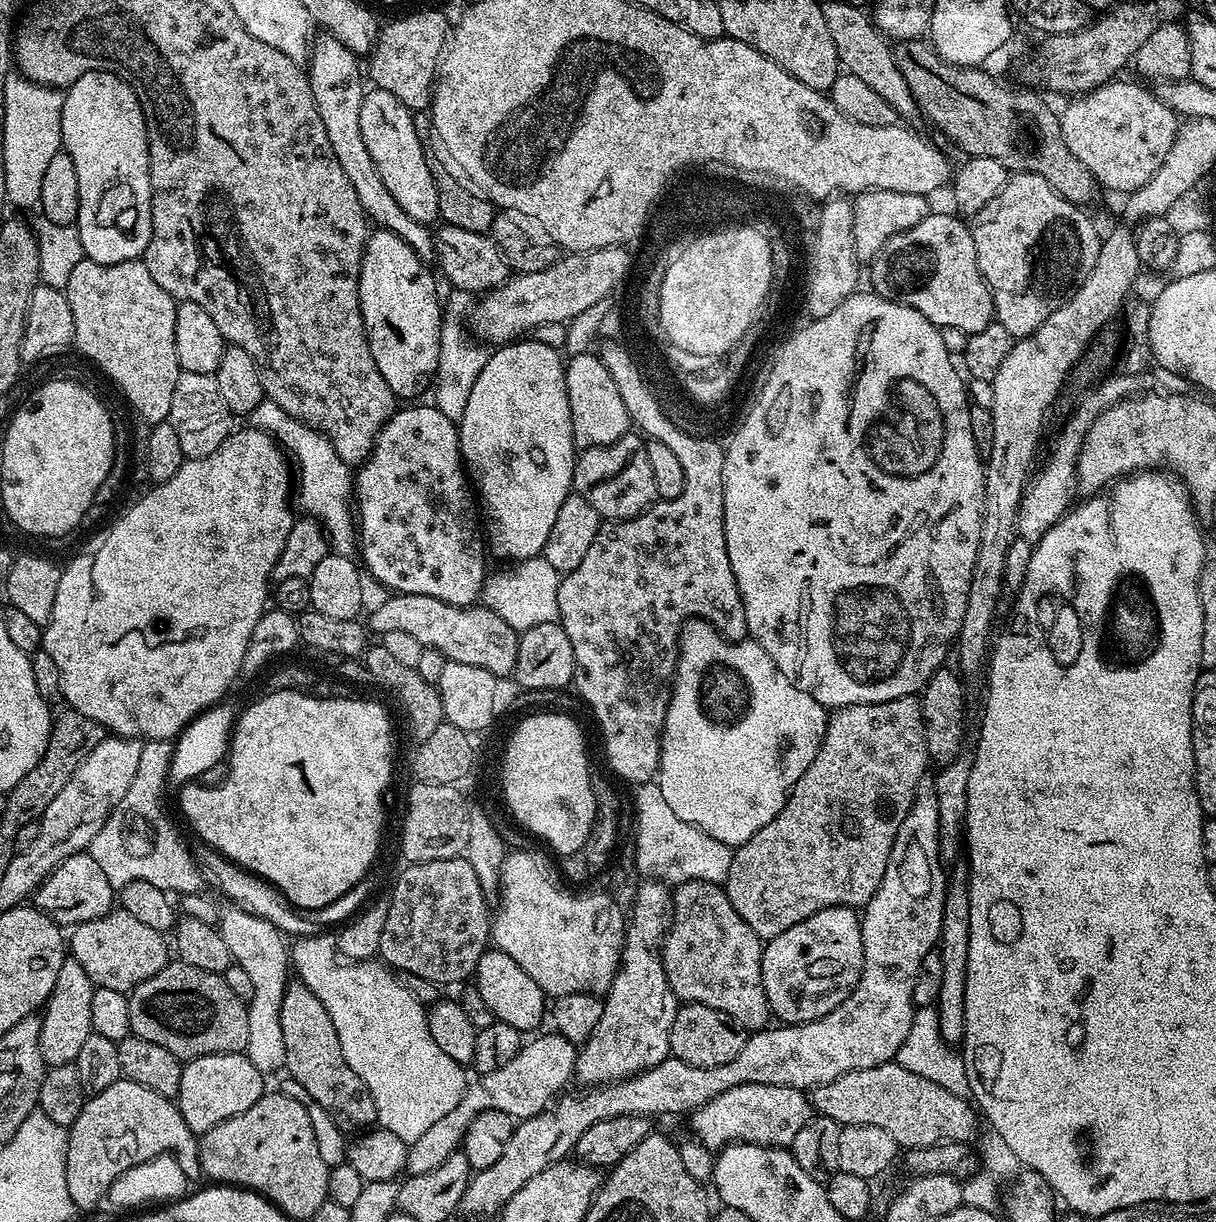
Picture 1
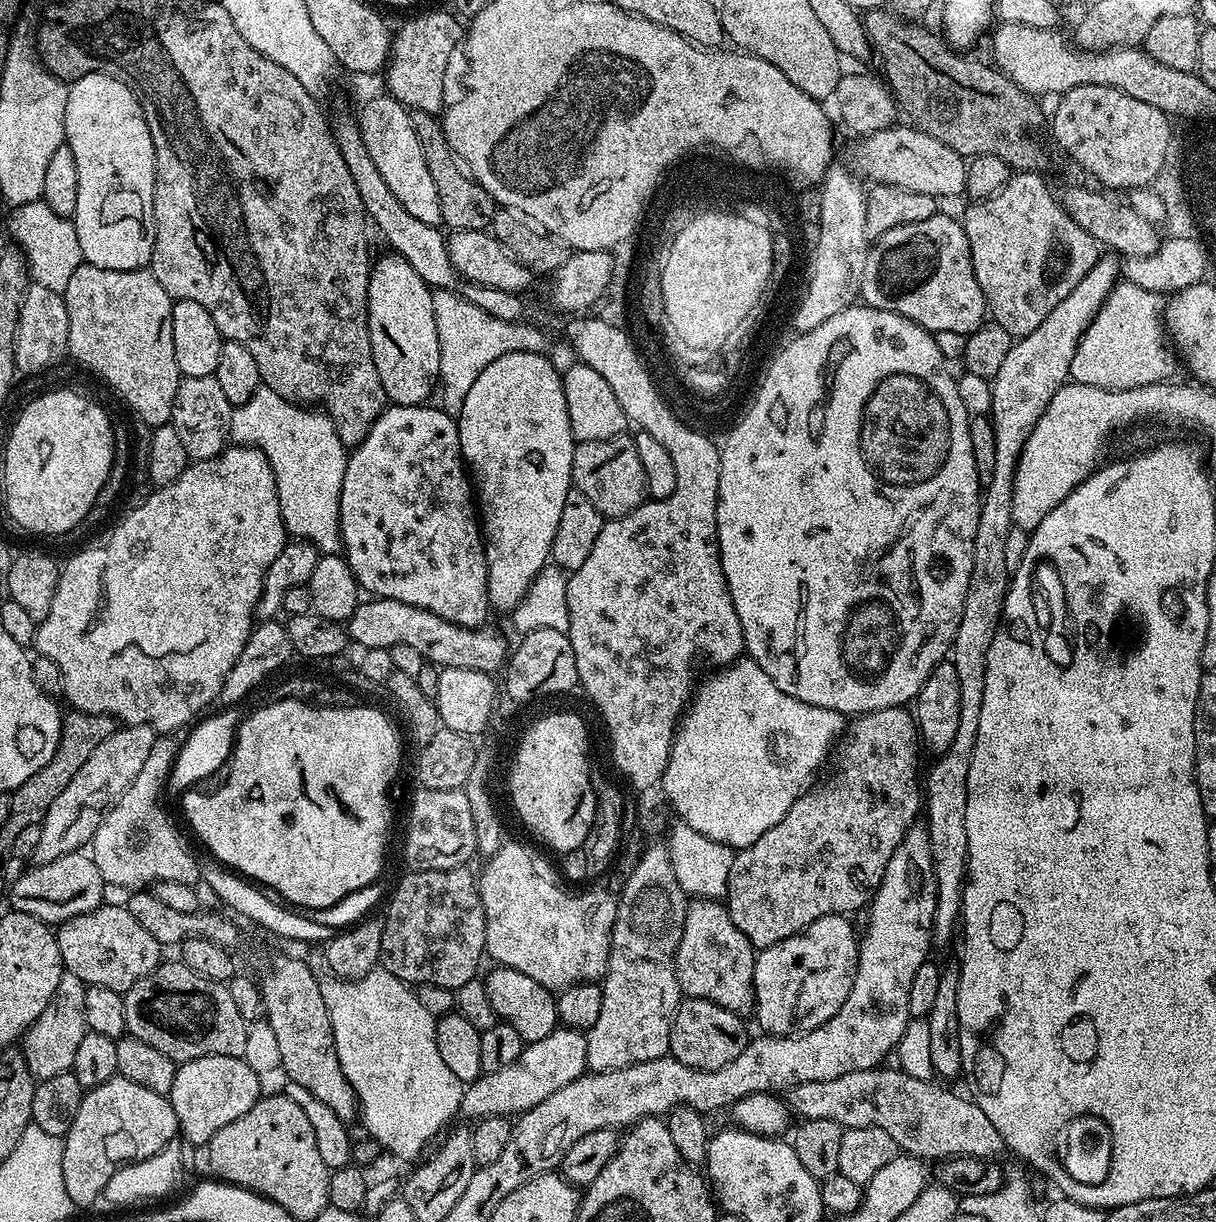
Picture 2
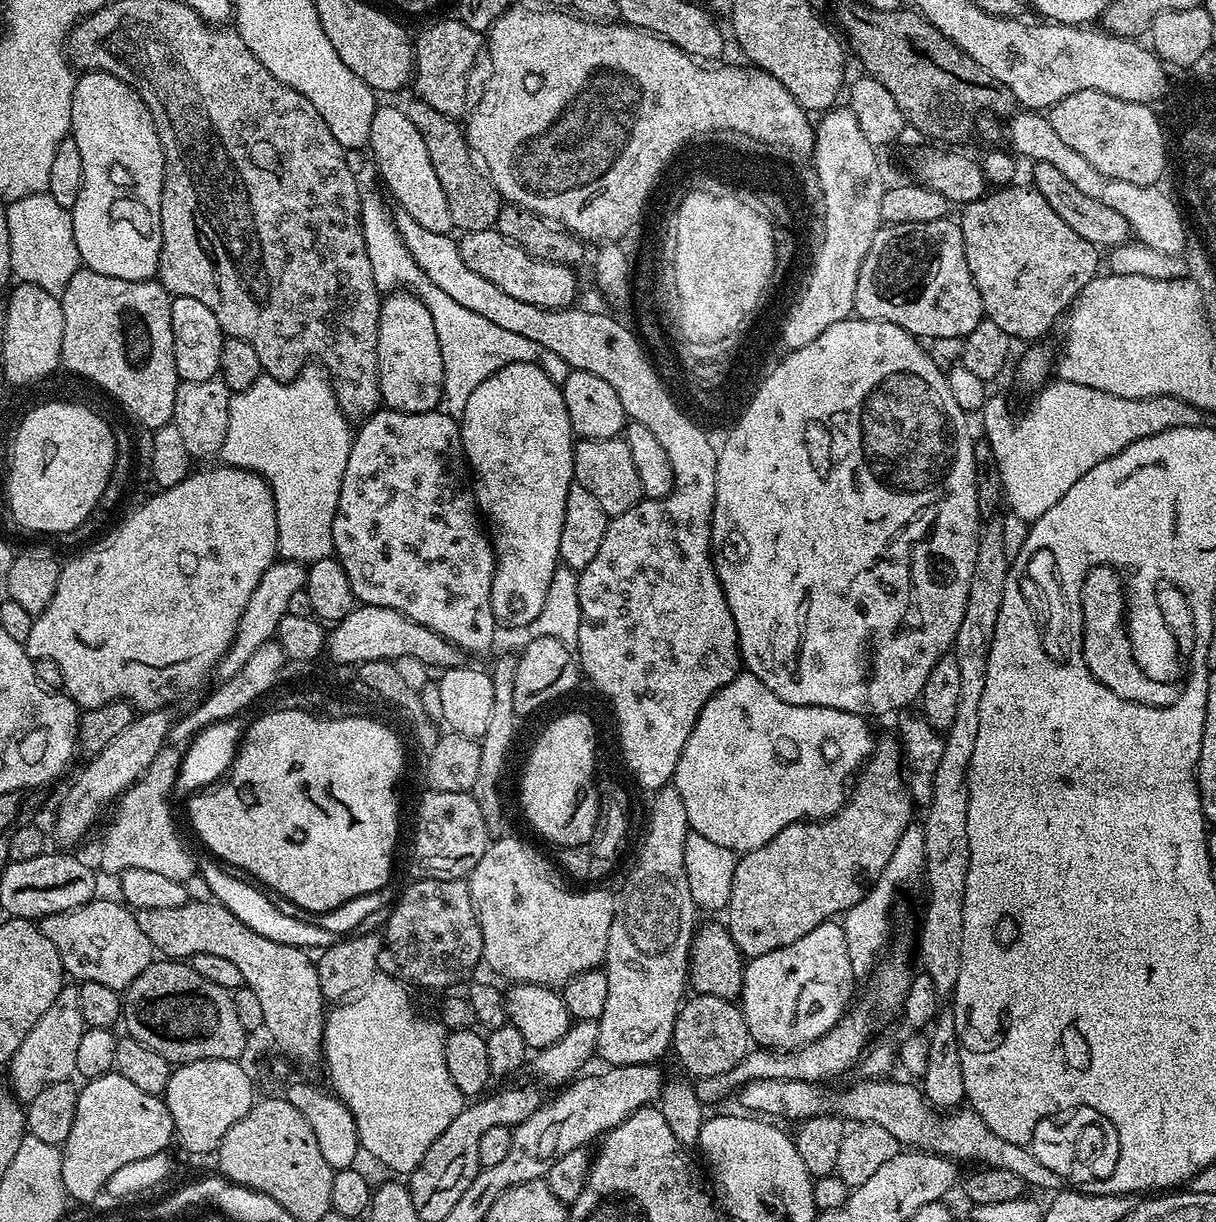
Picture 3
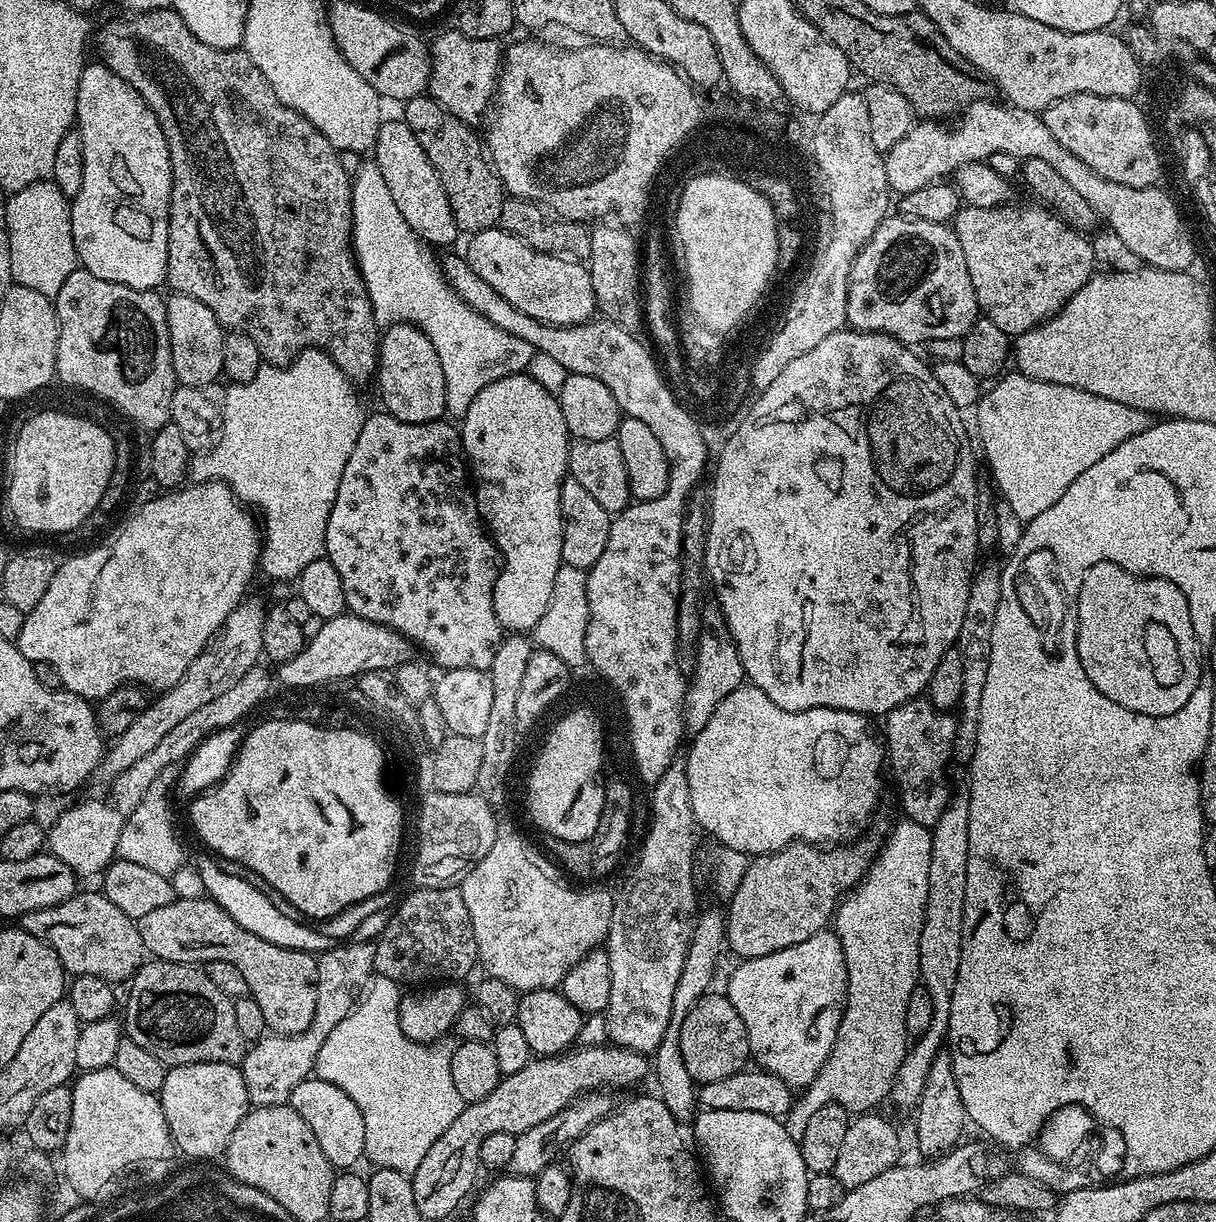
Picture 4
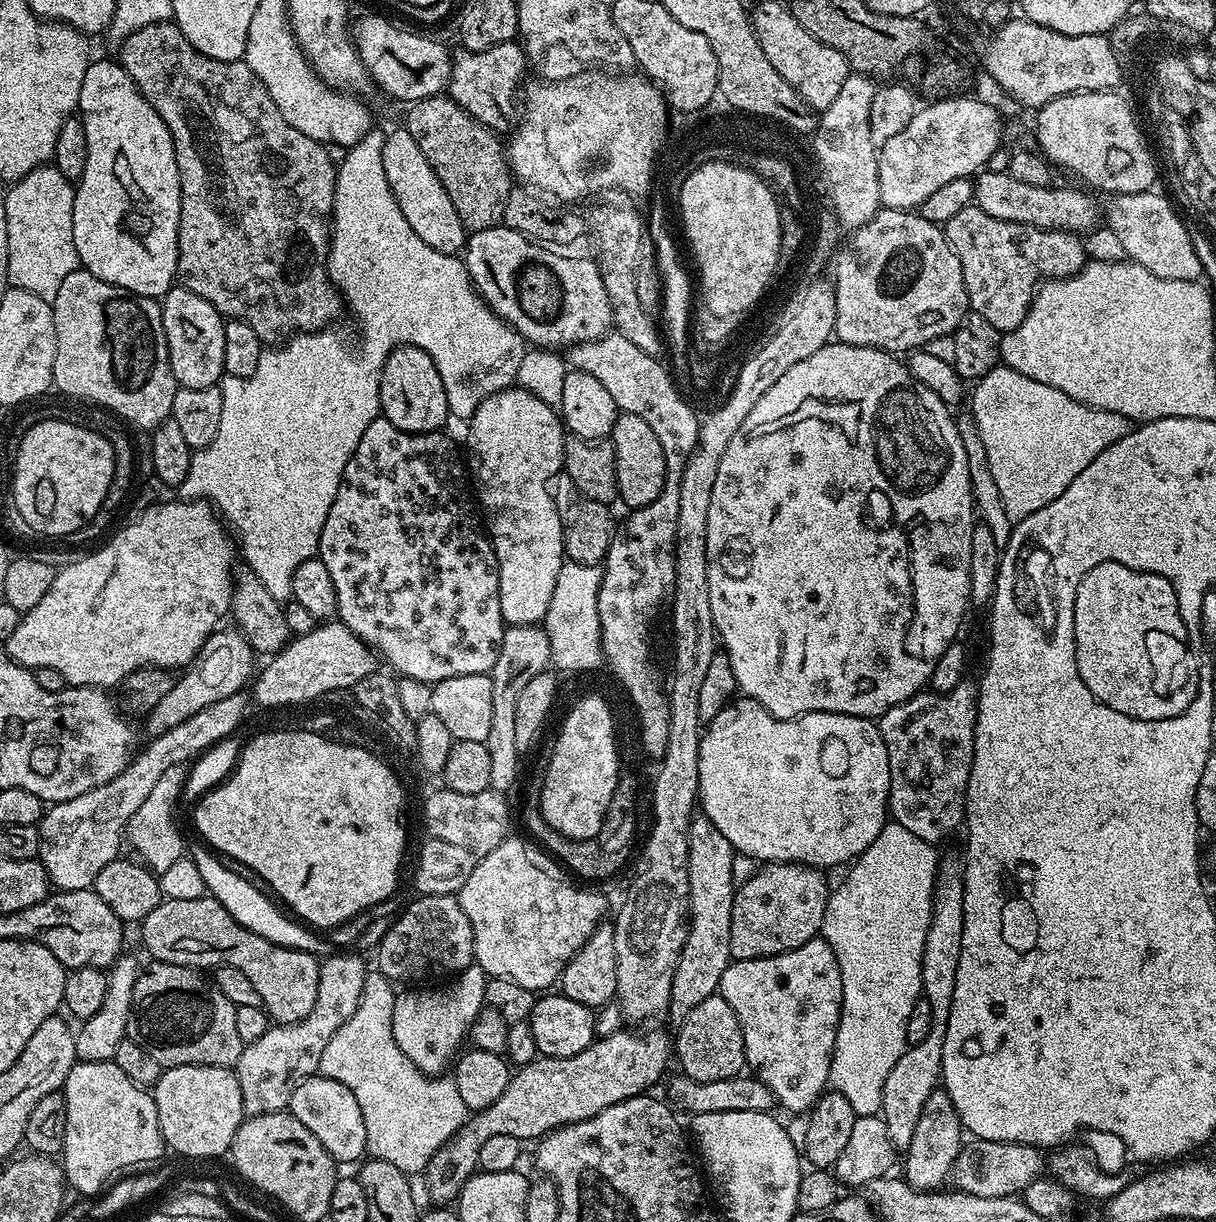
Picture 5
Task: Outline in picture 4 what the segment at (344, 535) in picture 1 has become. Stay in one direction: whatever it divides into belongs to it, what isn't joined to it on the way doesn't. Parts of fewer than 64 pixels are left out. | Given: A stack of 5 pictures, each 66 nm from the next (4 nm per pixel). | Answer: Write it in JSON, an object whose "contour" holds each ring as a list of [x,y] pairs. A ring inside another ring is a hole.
{"contour":[[[310,347],[299,352],[296,357],[283,366],[279,364],[264,364],[245,384],[232,384],[226,391],[226,406],[224,407],[224,425],[218,442],[209,452],[196,454],[190,460],[190,476],[193,481],[221,480],[227,484],[237,500],[249,509],[258,513],[262,521],[262,547],[260,549],[260,568],[268,576],[276,580],[295,581],[310,562],[324,556],[324,539],[326,538],[326,522],[330,518],[330,510],[334,506],[334,498],[338,494],[338,482],[342,482],[342,470],[346,470],[346,462],[350,462],[350,453],[354,451],[354,442],[358,442],[358,434],[362,434],[362,426],[366,419],[364,404],[360,401],[357,385],[353,384],[342,370],[334,363],[328,353],[322,348]]]}

